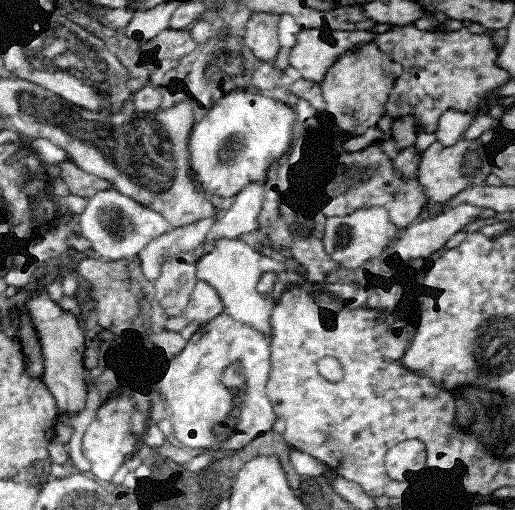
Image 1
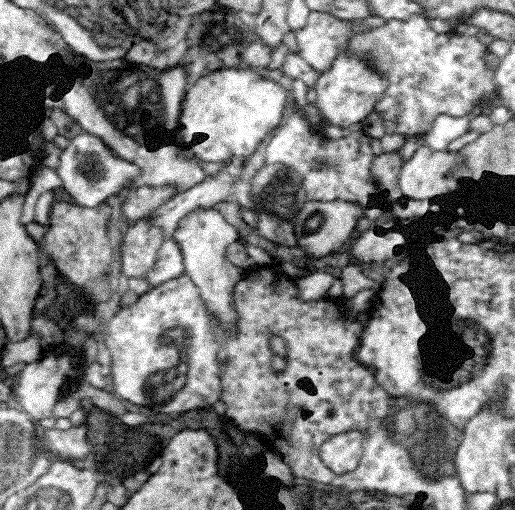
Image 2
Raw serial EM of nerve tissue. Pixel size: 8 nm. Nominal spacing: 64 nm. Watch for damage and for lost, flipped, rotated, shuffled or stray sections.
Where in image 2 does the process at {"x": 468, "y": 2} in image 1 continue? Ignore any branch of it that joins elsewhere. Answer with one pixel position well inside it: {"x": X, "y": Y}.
{"x": 501, "y": 26}

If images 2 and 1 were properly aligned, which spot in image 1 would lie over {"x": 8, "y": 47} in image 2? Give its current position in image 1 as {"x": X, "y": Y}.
{"x": 12, "y": 119}

